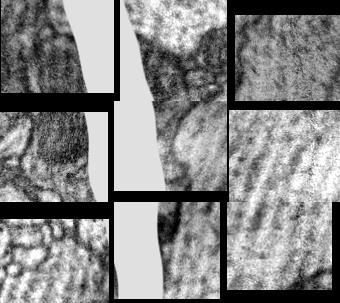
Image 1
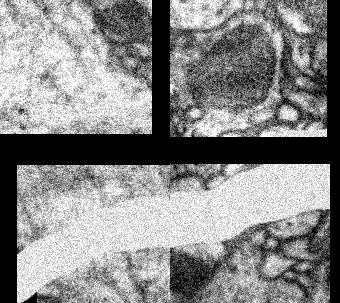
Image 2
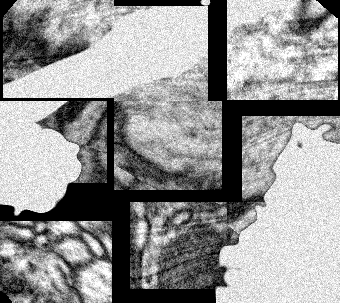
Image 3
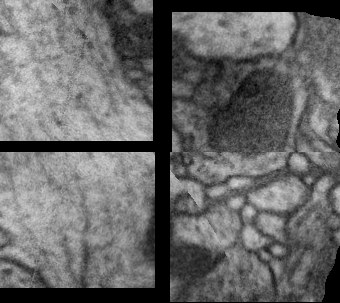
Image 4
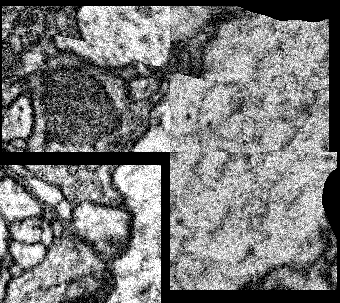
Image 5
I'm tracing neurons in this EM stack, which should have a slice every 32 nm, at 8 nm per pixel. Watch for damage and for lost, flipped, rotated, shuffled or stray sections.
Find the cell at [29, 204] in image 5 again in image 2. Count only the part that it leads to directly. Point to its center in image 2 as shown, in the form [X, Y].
[299, 222]

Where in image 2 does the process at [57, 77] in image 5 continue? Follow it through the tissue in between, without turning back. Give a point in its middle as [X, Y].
[234, 69]

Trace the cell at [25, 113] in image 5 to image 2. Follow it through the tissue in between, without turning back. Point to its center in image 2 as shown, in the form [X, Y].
[319, 105]

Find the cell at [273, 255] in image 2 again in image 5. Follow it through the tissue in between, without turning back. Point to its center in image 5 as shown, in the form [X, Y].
[28, 255]

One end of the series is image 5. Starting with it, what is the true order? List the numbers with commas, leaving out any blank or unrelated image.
5, 1, 3, 4, 2

